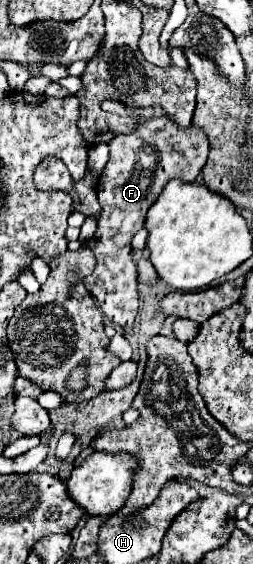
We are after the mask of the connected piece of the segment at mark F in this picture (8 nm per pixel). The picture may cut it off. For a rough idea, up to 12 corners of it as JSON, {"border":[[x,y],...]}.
{"border":[[155,106],[109,142],[97,184],[97,266],[83,284],[107,320],[139,306],[131,240],[171,178],[195,182],[209,142]]}

